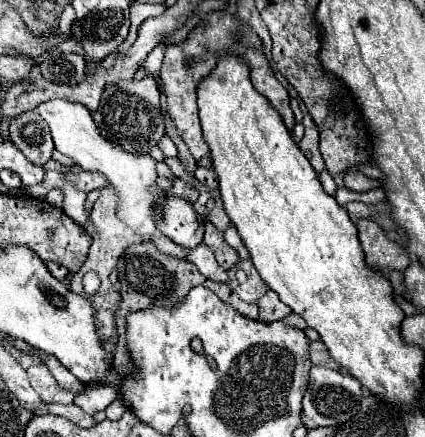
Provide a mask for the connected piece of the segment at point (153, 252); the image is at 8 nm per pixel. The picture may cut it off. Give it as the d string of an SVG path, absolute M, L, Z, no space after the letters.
M138 243L138 245L130 245L118 259L118 279L120 279L120 315L128 315L140 309L146 309L150 305L176 305L180 301L184 301L184 297L188 295L188 291L196 285L206 285L208 289L212 289L224 303L232 305L240 315L248 317L248 319L258 319L258 305L256 303L244 303L232 289L228 283L216 283L212 279L206 279L196 265L192 265L190 261L184 259L176 259L170 255L160 253L152 243Z

